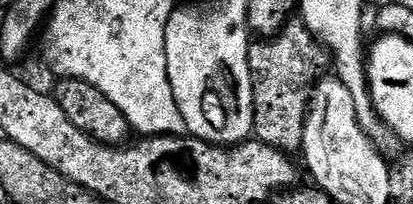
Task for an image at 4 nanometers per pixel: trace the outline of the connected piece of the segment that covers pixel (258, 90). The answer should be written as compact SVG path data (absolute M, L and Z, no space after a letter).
M289 23L274 37L248 46L254 91L254 137L292 155L304 144L304 120L312 86L325 72L330 54L303 23Z

